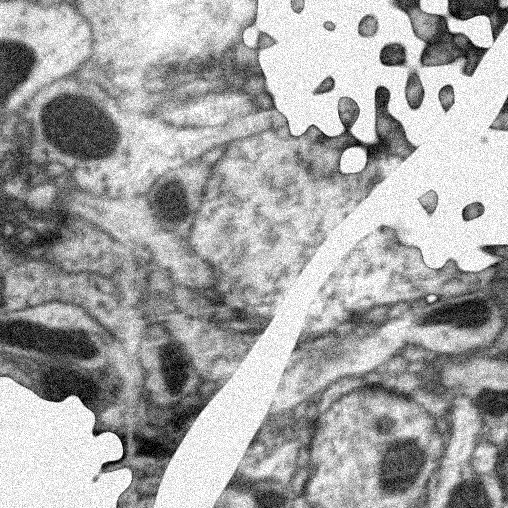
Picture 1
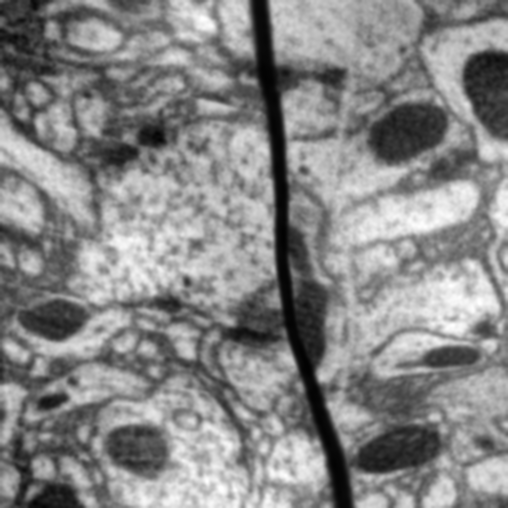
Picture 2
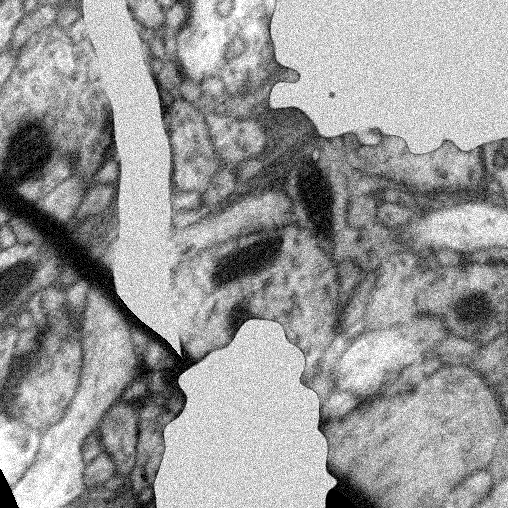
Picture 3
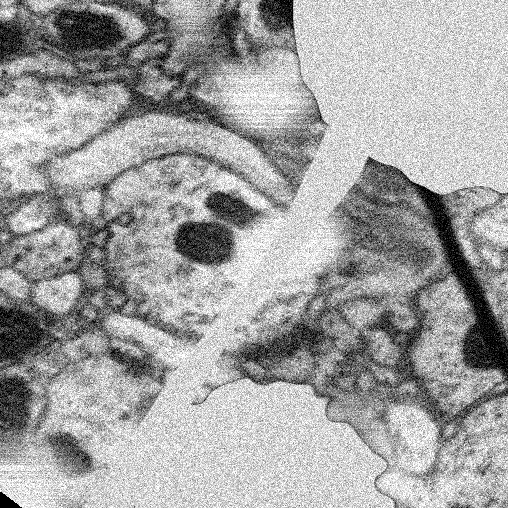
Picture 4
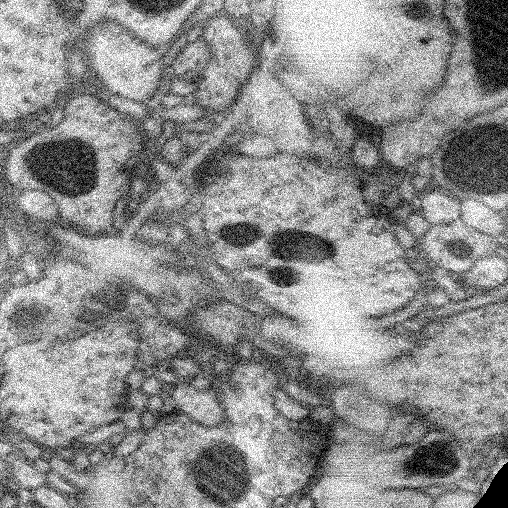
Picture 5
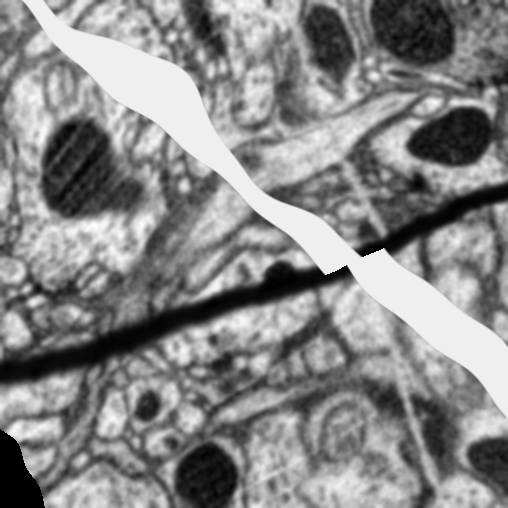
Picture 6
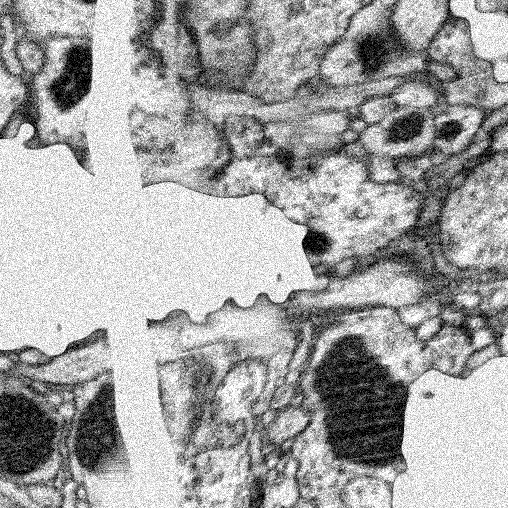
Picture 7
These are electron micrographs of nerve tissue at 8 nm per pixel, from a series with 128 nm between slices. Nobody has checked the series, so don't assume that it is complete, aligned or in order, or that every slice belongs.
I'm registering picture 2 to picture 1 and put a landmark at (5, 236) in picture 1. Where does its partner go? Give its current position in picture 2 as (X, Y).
(474, 256)

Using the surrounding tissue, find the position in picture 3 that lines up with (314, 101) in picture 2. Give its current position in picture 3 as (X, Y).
(384, 374)

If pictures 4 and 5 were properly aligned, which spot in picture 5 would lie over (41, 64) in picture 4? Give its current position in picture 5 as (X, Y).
(469, 420)

